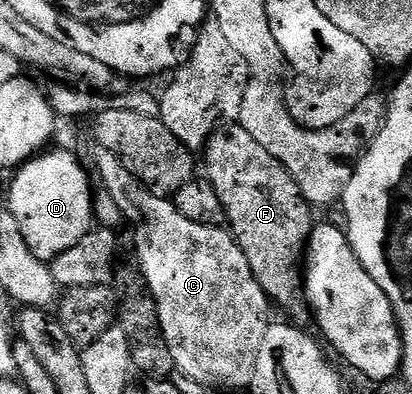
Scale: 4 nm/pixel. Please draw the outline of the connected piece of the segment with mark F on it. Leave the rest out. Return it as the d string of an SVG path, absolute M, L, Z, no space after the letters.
M223 124L211 135L206 146L201 151L201 162L207 165L205 177L207 181L213 184L217 196L223 205L223 217L226 225L229 227L230 234L235 238L241 251L245 254L249 267L252 268L253 276L264 289L268 298L277 307L284 306L287 310L295 310L299 302L295 299L295 290L297 294L297 270L295 274L295 265L300 265L301 251L305 243L311 237L313 221L311 222L311 213L313 207L311 203L305 200L301 188L289 176L289 172L245 128L238 124Z

